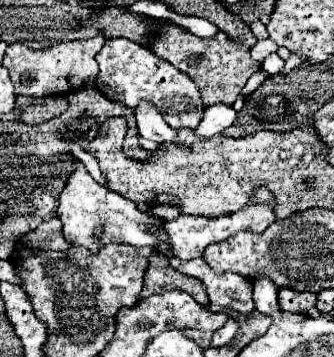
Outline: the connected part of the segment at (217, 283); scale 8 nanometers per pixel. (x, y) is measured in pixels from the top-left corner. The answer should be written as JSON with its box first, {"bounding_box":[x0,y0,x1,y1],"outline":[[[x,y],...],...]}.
{"bounding_box":[169,257,255,315],"outline":[[[169,257],[169,263],[179,273],[197,277],[207,287],[209,295],[208,310],[214,313],[223,312],[225,308],[249,315],[255,309],[251,299],[251,283],[235,273],[217,273],[213,271],[201,257],[191,261],[181,261],[177,257]]]}

